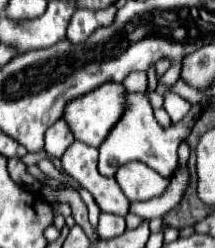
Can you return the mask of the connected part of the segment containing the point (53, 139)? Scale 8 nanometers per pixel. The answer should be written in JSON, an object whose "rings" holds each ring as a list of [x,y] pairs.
{"rings":[[[58,119],[44,137],[44,153],[52,159],[60,159],[62,153],[68,149],[68,145],[74,143],[74,135],[72,131],[66,127],[66,123],[62,119]]]}

